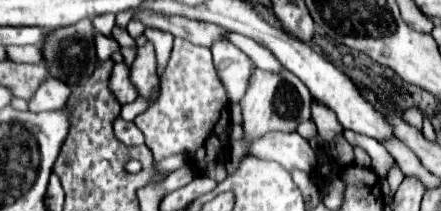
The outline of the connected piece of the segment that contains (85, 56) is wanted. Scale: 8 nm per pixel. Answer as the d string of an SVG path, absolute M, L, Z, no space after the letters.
M82 20L70 28L56 28L46 34L46 44L42 46L42 58L50 66L50 76L62 80L68 86L76 86L80 76L90 76L96 68L98 56L94 48L94 28L92 20Z

